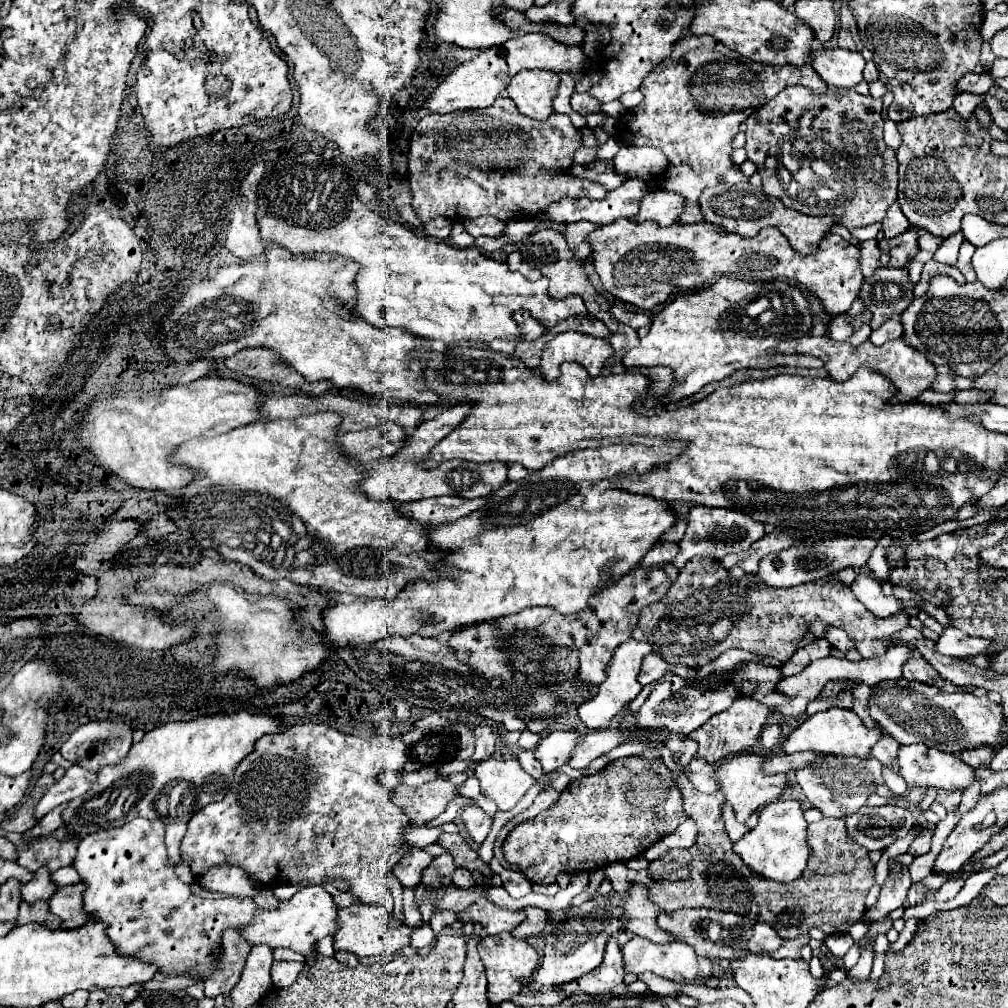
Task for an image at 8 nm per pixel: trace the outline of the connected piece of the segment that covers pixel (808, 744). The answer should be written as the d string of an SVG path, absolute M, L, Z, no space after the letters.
M829 708L825 712L817 712L815 716L809 716L799 728L795 728L783 742L785 754L793 752L819 752L819 754L831 754L831 756L857 756L857 758L871 758L871 748L879 742L879 736L883 736L883 728L867 728L861 718L855 714L855 710L847 708Z

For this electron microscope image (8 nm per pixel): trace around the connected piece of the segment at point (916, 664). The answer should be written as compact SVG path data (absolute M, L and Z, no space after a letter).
M911 646L911 650L913 650L911 658L903 666L903 678L925 682L925 684L935 684L935 686L939 686L941 690L947 690L947 692L973 692L973 688L959 688L959 686L953 686L947 680L943 680L935 672L935 668L927 660L923 660L919 650L915 650L913 646Z

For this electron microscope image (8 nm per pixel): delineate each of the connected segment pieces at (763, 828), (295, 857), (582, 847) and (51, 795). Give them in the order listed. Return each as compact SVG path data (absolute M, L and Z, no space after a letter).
M795 800L773 802L761 810L757 826L749 830L741 840L737 840L733 848L743 858L743 862L763 878L791 882L803 874L807 860L811 856L811 848L807 846L807 826L809 824L803 816L803 808L799 802Z
M297 724L291 726L283 732L277 734L267 734L261 736L255 742L255 748L249 756L245 756L243 762L239 762L239 766L235 768L235 776L233 776L233 784L227 792L227 796L221 802L211 802L207 804L207 808L199 810L187 824L187 834L181 842L181 860L187 862L191 866L191 872L195 878L201 878L205 872L209 872L213 866L221 866L221 864L231 864L237 868L243 868L251 878L257 880L257 884L261 882L261 886L277 886L277 884L299 884L299 882L309 882L309 886L323 886L335 878L345 880L349 884L349 890L357 902L361 904L375 904L375 906L383 906L387 908L387 914L393 914L393 894L385 884L379 884L379 880L375 878L375 874L371 874L371 866L375 864L375 860L379 856L389 856L395 852L395 848L399 846L399 840L405 832L405 828L409 826L409 818L393 804L391 800L391 792L387 788L383 788L377 780L379 772L383 772L385 768L403 768L403 764L409 758L409 750L407 746L393 736L373 736L373 738L359 738L359 736L351 736L351 734L343 734L339 730L329 728L327 724Z
M629 756L609 762L605 770L593 776L573 780L549 810L543 810L539 816L515 826L503 842L503 856L509 864L517 866L517 870L527 876L529 882L551 884L559 872L591 872L593 868L609 862L637 858L685 820L687 814L681 806L681 792L667 774L665 764Z
M71 766L65 772L65 776L59 782L55 782L41 796L41 800L39 800L37 808L35 808L35 816L43 818L53 808L57 808L57 806L61 806L61 804L85 794L89 790L89 786L91 786L91 780L95 780L95 776L97 776L95 772L89 772L89 770L81 768L81 766Z

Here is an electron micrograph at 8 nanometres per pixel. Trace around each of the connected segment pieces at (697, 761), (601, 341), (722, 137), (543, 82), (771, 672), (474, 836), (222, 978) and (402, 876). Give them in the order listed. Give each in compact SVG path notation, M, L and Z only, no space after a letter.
M693 758L691 764L687 766L687 778L689 782L699 790L699 792L707 792L713 794L719 790L719 784L713 778L715 768L711 764L707 764L703 758Z
M563 332L543 346L539 370L547 380L555 380L559 376L559 364L573 360L585 366L591 376L599 376L603 362L611 354L613 348L605 338L587 336L581 332Z
M687 36L677 40L671 48L671 56L661 60L653 72L645 76L639 88L643 102L619 118L619 124L625 124L625 128L617 132L615 138L627 146L659 148L667 156L669 166L661 178L653 178L653 188L685 198L677 222L701 222L703 216L697 198L703 188L717 186L719 182L747 182L739 166L731 160L731 142L739 132L739 124L791 84L803 84L813 92L827 92L827 86L811 66L771 68L739 56L715 38Z
M523 70L519 72L507 86L509 98L517 104L517 110L525 116L531 116L535 120L545 120L553 112L553 98L557 94L559 86L559 74L555 72L543 72L543 70Z
M739 662L733 670L711 672L703 680L697 680L697 684L693 684L691 680L685 680L681 676L675 676L673 672L667 673L664 677L671 682L672 692L679 692L681 688L689 688L689 686L697 688L701 692L707 692L707 690L725 688L725 686L733 684L739 692L743 692L745 696L749 696L757 702L763 702L769 708L775 708L785 702L783 694L773 692L775 682L781 678L781 672L773 666L765 666L765 664L757 664L757 662Z
M479 806L467 808L467 810L461 814L461 818L463 818L463 824L467 826L467 832L469 832L471 840L473 840L475 844L481 844L481 842L487 838L493 820L491 820Z
M227 930L223 934L221 966L211 978L205 980L207 998L217 998L219 994L229 992L239 982L239 976L241 976L241 970L245 966L249 952L251 952L249 944L235 930Z
M411 850L411 855L402 858L394 867L394 876L403 887L413 888L421 882L421 870L429 866L433 858L423 850Z

